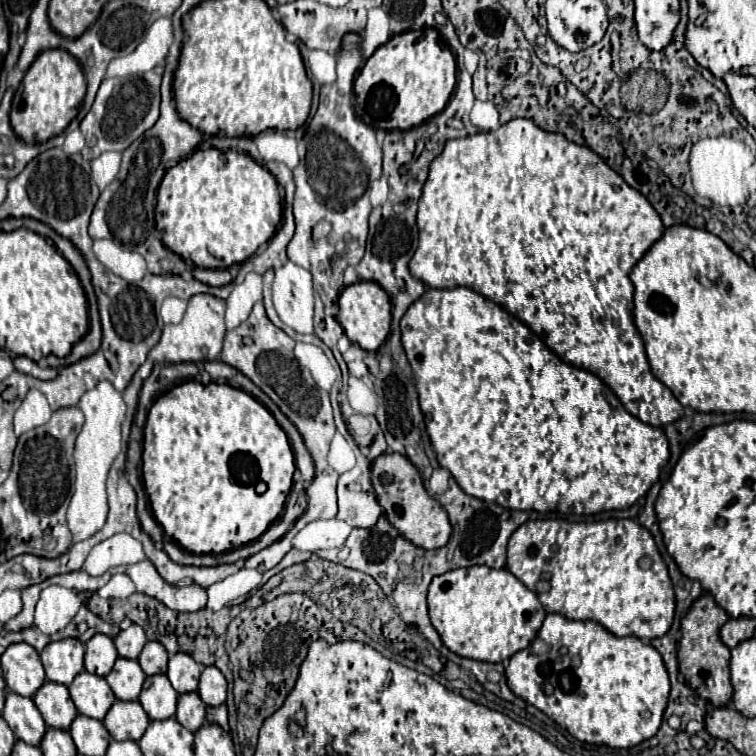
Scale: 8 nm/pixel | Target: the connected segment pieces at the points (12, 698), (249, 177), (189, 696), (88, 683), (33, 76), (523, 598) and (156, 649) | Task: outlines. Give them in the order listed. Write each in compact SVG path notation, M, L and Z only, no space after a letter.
M8 692L6 696L6 704L2 710L2 718L8 722L8 726L12 728L12 732L16 734L16 738L38 746L44 732L46 732L46 722L40 714L40 710L36 708L32 698L26 696L18 696L14 692Z
M198 148L192 154L168 168L160 182L156 228L162 234L162 242L184 260L192 260L198 268L228 268L240 264L274 236L282 220L278 182L264 166L238 150L220 152L218 148Z
M186 692L186 696L178 696L176 720L190 732L196 732L204 724L206 704L202 704L202 698L196 692Z
M86 670L72 680L68 690L78 712L96 720L102 720L110 706L116 702L116 696L110 690L108 682L102 676L94 676Z
M52 48L44 50L36 56L32 66L22 78L22 84L18 86L14 98L12 98L12 110L10 110L10 122L14 132L28 144L46 142L52 136L58 136L64 132L64 128L72 122L72 118L78 114L78 106L86 94L86 78L82 72L82 66L68 50Z
M470 566L470 568L456 568L434 576L428 586L428 610L432 626L438 630L442 642L456 654L484 660L484 662L506 662L516 652L524 650L534 636L538 634L542 620L546 618L546 610L542 608L538 596L530 592L512 572L506 568L488 568L488 566Z
M150 640L146 644L146 648L142 650L142 656L138 656L138 662L140 662L144 674L148 674L148 676L164 674L166 666L168 666L168 652L162 644L158 644L156 640Z

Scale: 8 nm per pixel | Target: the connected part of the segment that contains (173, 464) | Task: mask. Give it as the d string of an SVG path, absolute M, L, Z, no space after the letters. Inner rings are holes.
M186 380L154 400L146 422L142 454L146 494L154 518L182 548L194 554L220 554L260 538L278 518L292 488L294 454L286 432L282 432L274 416L254 396L230 384ZM260 480L268 484L264 494L254 490Z

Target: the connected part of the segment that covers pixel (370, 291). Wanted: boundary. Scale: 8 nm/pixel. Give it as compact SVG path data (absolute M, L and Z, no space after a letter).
M354 282L340 292L336 318L350 342L358 344L364 350L378 350L378 346L388 338L390 332L390 296L386 296L380 284Z

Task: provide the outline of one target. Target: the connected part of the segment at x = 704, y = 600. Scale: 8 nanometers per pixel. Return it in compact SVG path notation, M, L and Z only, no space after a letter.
M702 592L690 606L690 610L682 618L682 638L678 643L679 671L684 674L686 682L694 692L710 702L712 706L726 706L732 698L732 684L730 684L730 648L720 640L720 628L728 620L728 612L716 604L710 592Z

